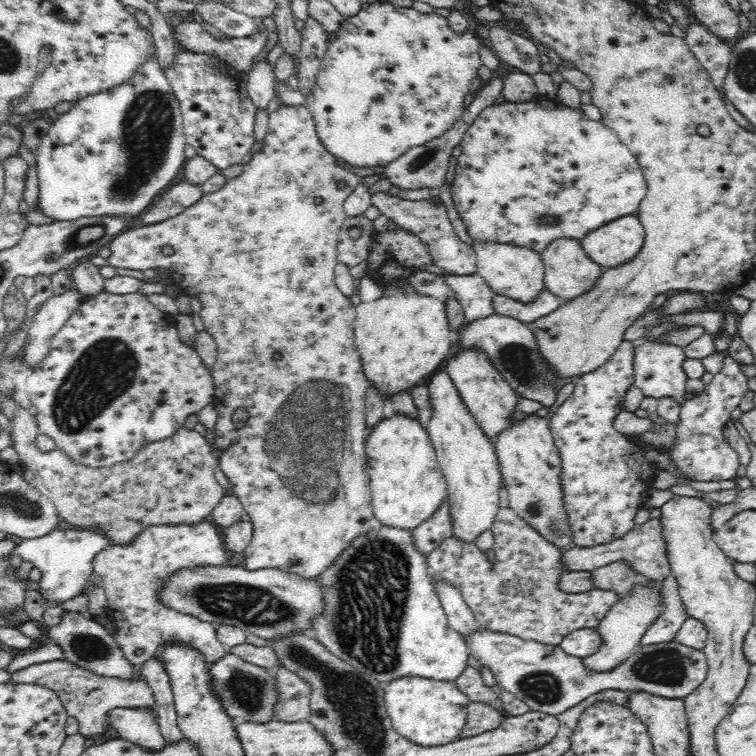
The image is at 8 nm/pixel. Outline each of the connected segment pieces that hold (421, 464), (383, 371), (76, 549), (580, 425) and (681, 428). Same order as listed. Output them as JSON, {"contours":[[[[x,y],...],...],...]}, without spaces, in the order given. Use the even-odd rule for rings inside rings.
{"contours":[[[[403,414],[378,421],[365,438],[366,474],[369,476],[370,514],[384,527],[413,529],[428,520],[445,500],[445,479],[437,464],[434,447],[428,431],[416,418]]],[[[402,292],[396,294],[396,296],[383,296],[375,301],[361,302],[355,306],[354,310],[356,311],[357,316],[354,318],[354,324],[356,324],[356,326],[353,326],[353,340],[357,348],[357,354],[361,359],[362,376],[366,379],[366,382],[370,384],[370,389],[380,393],[380,395],[384,396],[385,400],[390,399],[393,395],[399,395],[400,392],[410,390],[412,387],[415,387],[418,382],[426,382],[426,376],[437,373],[440,364],[444,364],[446,358],[452,356],[450,350],[452,350],[454,338],[452,338],[452,332],[450,332],[450,326],[448,326],[448,321],[446,319],[444,300],[438,300],[437,298],[424,296],[416,292],[410,294]]],[[[53,528],[44,536],[17,539],[13,559],[28,560],[42,572],[41,593],[51,604],[60,605],[65,600],[84,592],[91,580],[92,559],[109,544],[108,535],[80,528]]],[[[623,340],[618,348],[612,353],[610,356],[610,360],[606,362],[606,364],[600,365],[600,368],[596,368],[593,372],[588,372],[582,374],[578,380],[576,380],[576,384],[574,384],[574,392],[572,392],[572,396],[566,400],[566,402],[562,402],[558,408],[556,408],[556,412],[554,414],[550,414],[550,431],[552,431],[552,437],[554,438],[554,443],[557,446],[557,450],[559,451],[559,455],[561,456],[561,485],[562,485],[562,493],[563,493],[563,502],[566,510],[566,515],[568,515],[568,524],[571,525],[572,529],[572,538],[575,546],[578,547],[589,547],[592,545],[599,545],[610,542],[615,538],[621,537],[626,531],[633,529],[636,525],[634,523],[634,516],[639,512],[639,509],[643,509],[640,501],[640,493],[645,493],[650,486],[651,482],[654,482],[655,471],[658,467],[648,461],[645,457],[643,457],[643,448],[640,442],[634,439],[628,439],[623,436],[620,432],[616,431],[614,427],[612,427],[612,422],[614,422],[613,418],[621,411],[624,410],[624,399],[625,399],[625,391],[629,388],[629,385],[634,385],[634,371],[632,371],[632,360],[633,358],[633,344],[630,341]]],[[[724,358],[724,366],[714,374],[712,382],[706,384],[704,392],[688,395],[680,410],[680,422],[677,423],[677,436],[673,448],[669,451],[671,461],[691,480],[730,480],[738,478],[736,471],[740,466],[738,454],[730,447],[723,436],[722,428],[732,419],[730,413],[738,409],[742,398],[748,394],[747,377],[740,370],[740,364],[732,358]]]]}

